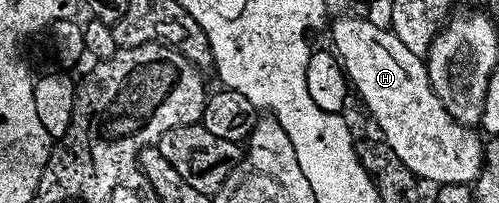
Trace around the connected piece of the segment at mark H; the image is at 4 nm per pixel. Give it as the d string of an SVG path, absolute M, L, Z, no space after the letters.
M342 17L332 25L329 26L330 37L334 40L332 49L346 74L346 80L352 86L353 92L355 89L359 99L366 104L371 119L382 132L379 133L381 140L394 152L396 159L400 159L400 163L404 163L404 167L408 167L408 171L412 171L415 177L423 182L434 181L435 186L470 185L475 182L482 169L483 138L478 138L473 128L454 120L450 112L442 106L430 86L423 58L408 51L408 47L400 43L393 29L381 29L374 21L365 21L362 17Z

